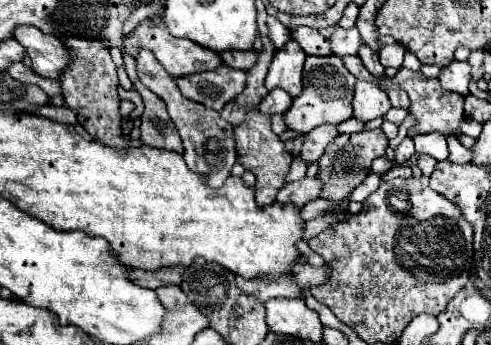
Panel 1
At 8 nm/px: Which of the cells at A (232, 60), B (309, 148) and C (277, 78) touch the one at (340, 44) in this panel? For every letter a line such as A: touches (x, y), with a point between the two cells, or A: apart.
A: apart
B: apart
C: apart

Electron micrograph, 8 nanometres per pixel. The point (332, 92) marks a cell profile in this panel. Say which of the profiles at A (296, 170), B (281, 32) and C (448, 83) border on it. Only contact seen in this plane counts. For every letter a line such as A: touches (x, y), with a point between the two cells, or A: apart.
A: apart
B: apart
C: apart

